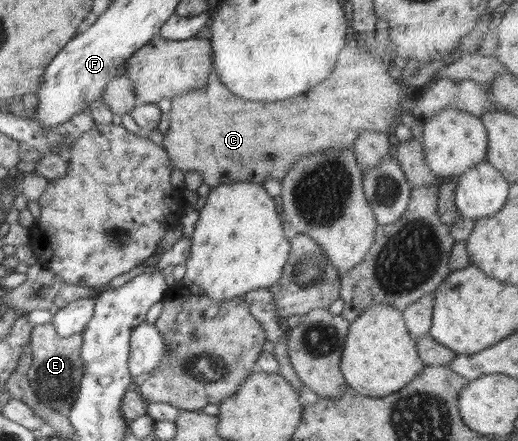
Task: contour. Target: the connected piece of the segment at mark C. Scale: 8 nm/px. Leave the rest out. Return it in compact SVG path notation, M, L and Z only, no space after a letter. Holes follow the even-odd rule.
M349 46L347 50L343 48L341 54L338 54L335 70L329 73L325 82L320 82L315 88L295 98L281 102L249 102L237 98L219 80L215 67L211 66L205 90L191 91L172 99L171 123L161 146L166 149L173 169L178 168L183 173L197 170L203 179L202 184L209 187L251 180L262 183L273 178L280 181L291 170L291 164L295 164L302 156L327 149L351 149L354 140L362 132L377 131L388 134L398 121L399 114L408 110L415 89L399 83L398 73L393 72L390 64L383 62L375 50L373 54L377 56L371 56L365 46L361 46L359 50L355 50L353 46ZM349 50L353 50L349 56L349 62L353 62L353 66L345 66L345 54Z

